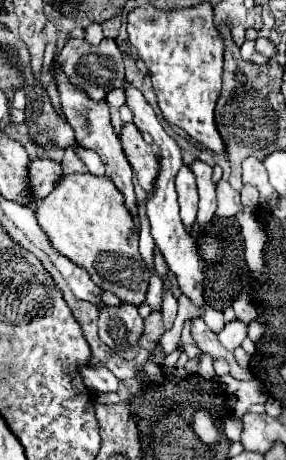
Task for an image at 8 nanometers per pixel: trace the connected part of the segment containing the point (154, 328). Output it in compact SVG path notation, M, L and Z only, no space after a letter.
M153 310L153 312L145 318L145 330L143 330L143 334L141 334L141 338L139 338L137 344L139 344L141 348L145 348L145 350L151 350L153 344L161 338L163 332L165 332L165 330L163 330L163 322L161 322L161 312Z

